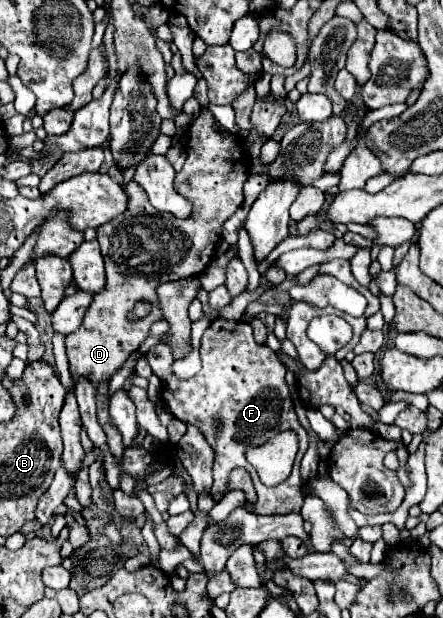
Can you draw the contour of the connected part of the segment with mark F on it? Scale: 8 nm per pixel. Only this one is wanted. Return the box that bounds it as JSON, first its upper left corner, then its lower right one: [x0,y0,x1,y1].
[147,318,307,514]

